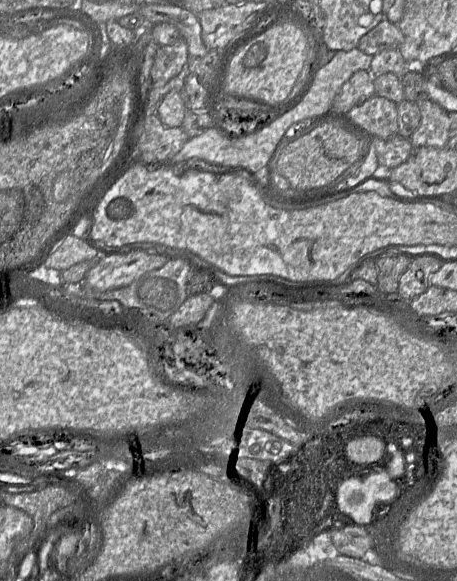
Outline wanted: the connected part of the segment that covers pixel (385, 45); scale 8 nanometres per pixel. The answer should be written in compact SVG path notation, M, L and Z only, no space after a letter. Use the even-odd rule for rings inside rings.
M385 18L361 37L357 48L365 54L374 56L384 50L398 49L403 42L404 35L397 24L391 23Z

